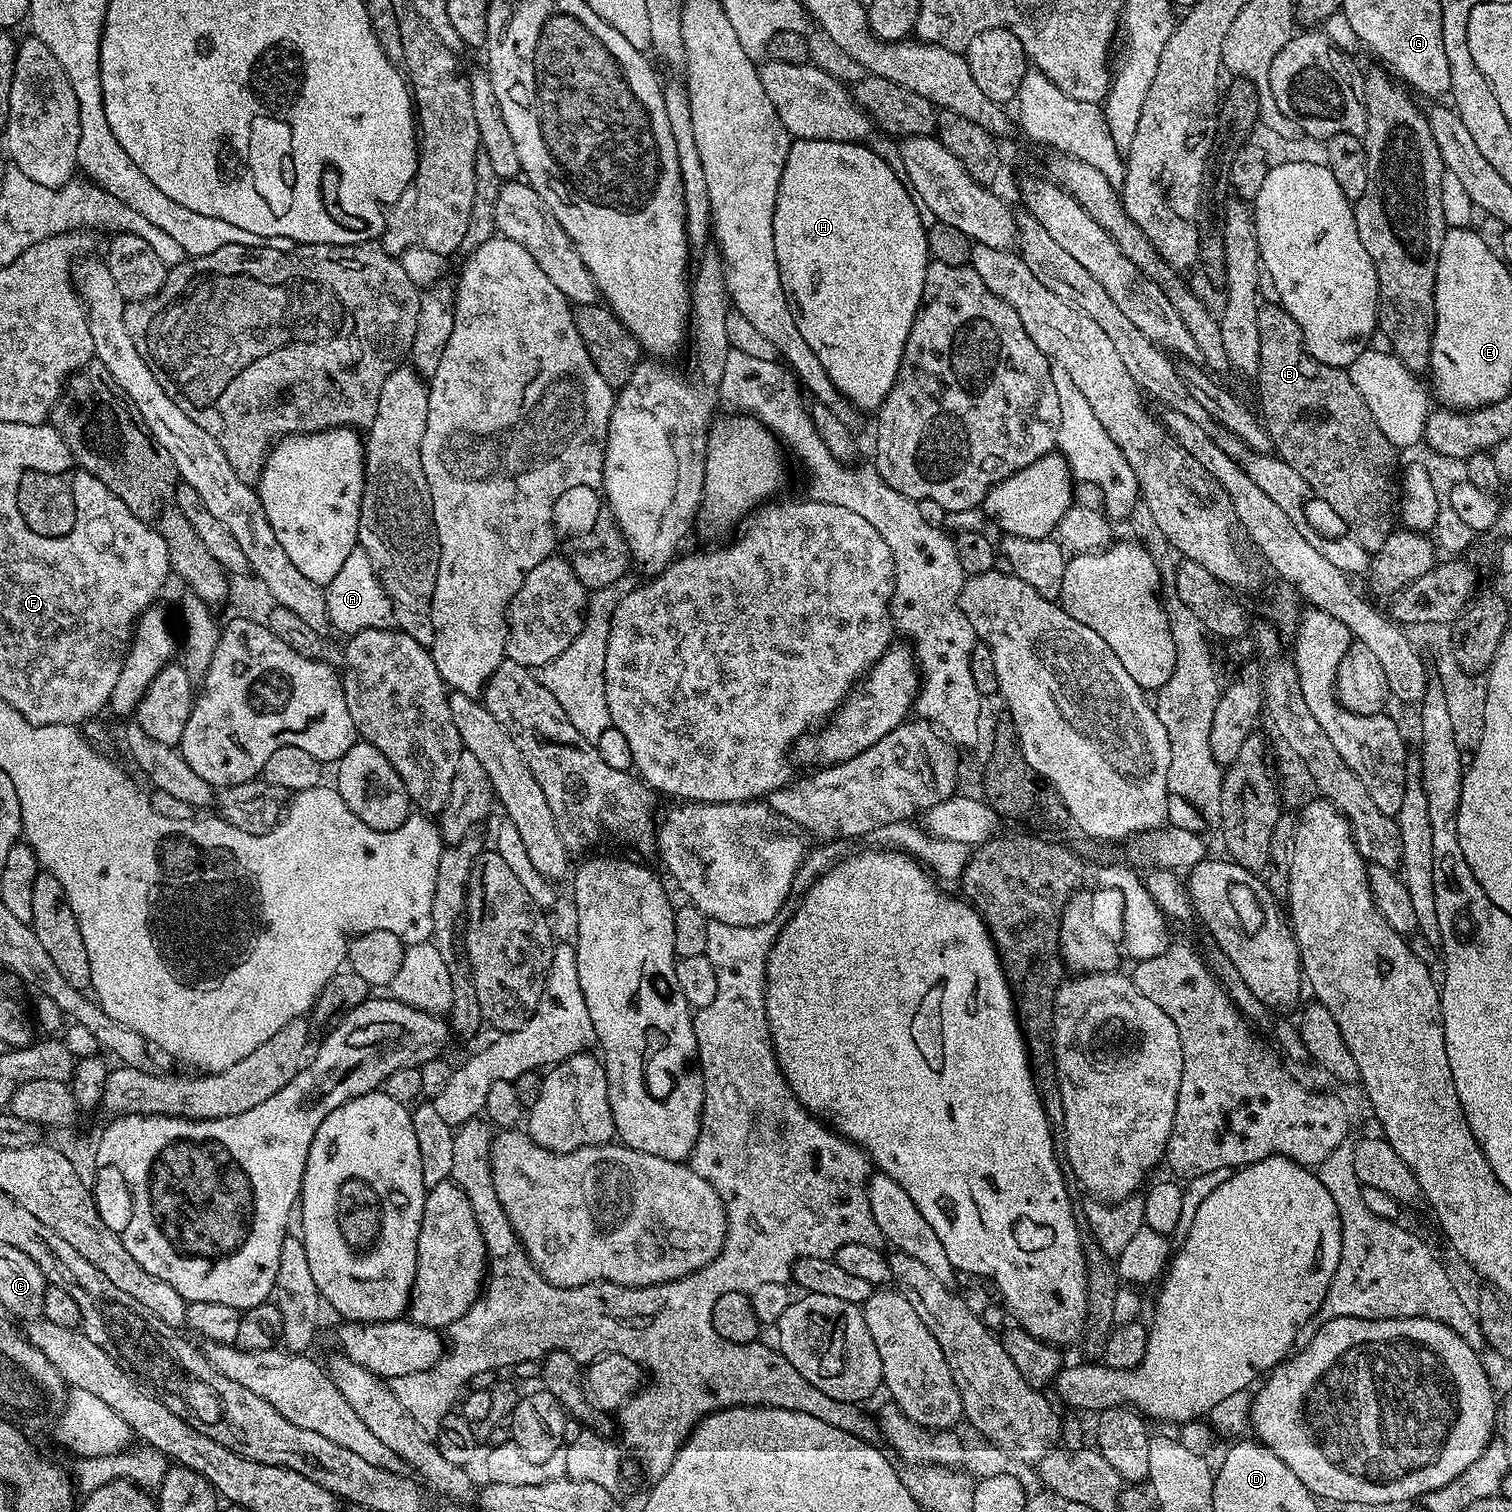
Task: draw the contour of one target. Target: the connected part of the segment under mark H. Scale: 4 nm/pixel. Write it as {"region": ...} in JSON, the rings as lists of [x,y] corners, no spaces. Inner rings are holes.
{"region":[[[793,139],[789,143],[788,157],[784,163],[782,178],[778,182],[778,194],[772,215],[772,238],[776,255],[776,269],[780,275],[784,297],[788,300],[788,307],[791,308],[792,316],[796,319],[798,334],[802,334],[802,338],[806,340],[806,346],[810,346],[810,350],[814,350],[814,354],[818,358],[818,362],[822,362],[830,382],[849,404],[857,409],[872,408],[871,410],[876,410],[879,409],[880,403],[886,398],[886,394],[896,381],[896,375],[900,369],[900,359],[906,346],[906,338],[910,334],[910,326],[914,322],[922,298],[930,257],[926,224],[920,221],[921,209],[918,207],[913,193],[906,187],[905,181],[898,175],[895,167],[892,169],[878,153],[871,152],[870,149],[864,147],[868,146],[860,142],[847,144],[837,140]]]}

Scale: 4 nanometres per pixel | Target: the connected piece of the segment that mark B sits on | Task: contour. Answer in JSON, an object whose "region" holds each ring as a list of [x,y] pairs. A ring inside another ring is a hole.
{"region":[[[1261,303],[1257,310],[1259,349],[1261,350],[1258,380],[1260,380],[1260,408],[1264,411],[1264,414],[1262,413],[1262,423],[1267,428],[1268,433],[1272,435],[1272,446],[1275,455],[1279,456],[1281,460],[1285,460],[1290,466],[1294,466],[1294,470],[1298,470],[1298,474],[1302,474],[1302,478],[1306,478],[1306,482],[1311,486],[1313,493],[1317,497],[1321,496],[1332,507],[1333,514],[1348,527],[1345,529],[1364,549],[1370,554],[1378,553],[1382,550],[1382,542],[1386,542],[1388,535],[1394,531],[1394,480],[1391,480],[1388,476],[1394,475],[1393,477],[1395,477],[1397,475],[1396,456],[1398,456],[1398,450],[1388,441],[1386,434],[1382,434],[1382,430],[1378,430],[1378,422],[1374,422],[1366,402],[1362,402],[1362,394],[1358,394],[1354,382],[1350,382],[1347,371],[1334,366],[1326,366],[1322,362],[1315,360],[1310,354],[1306,354],[1302,330],[1298,326],[1298,322],[1294,322],[1294,318],[1290,318],[1288,311],[1280,307],[1279,303],[1271,303]]]}

